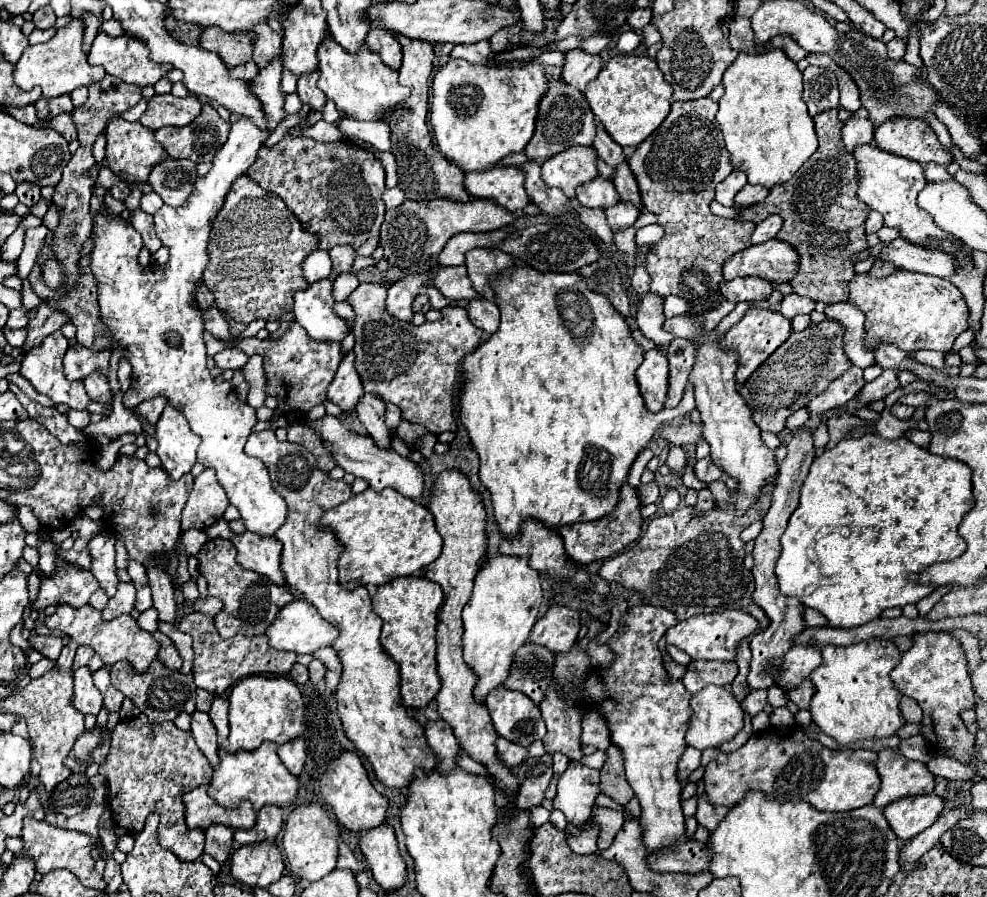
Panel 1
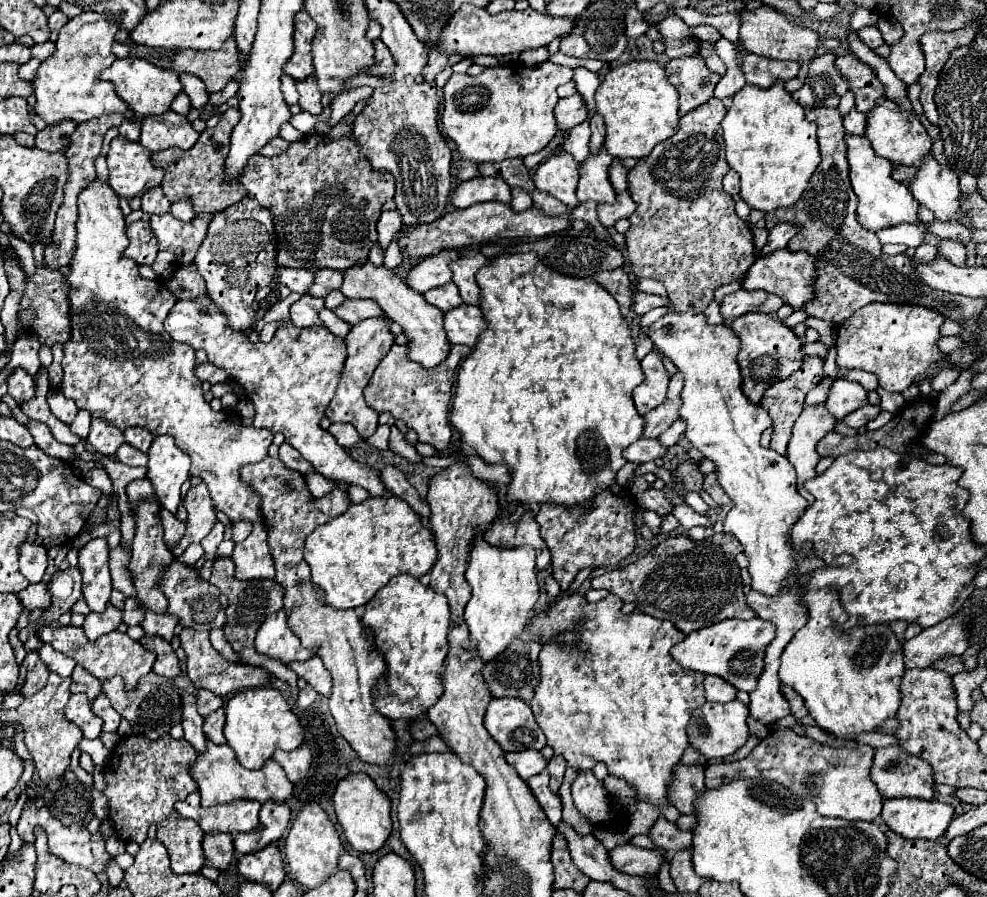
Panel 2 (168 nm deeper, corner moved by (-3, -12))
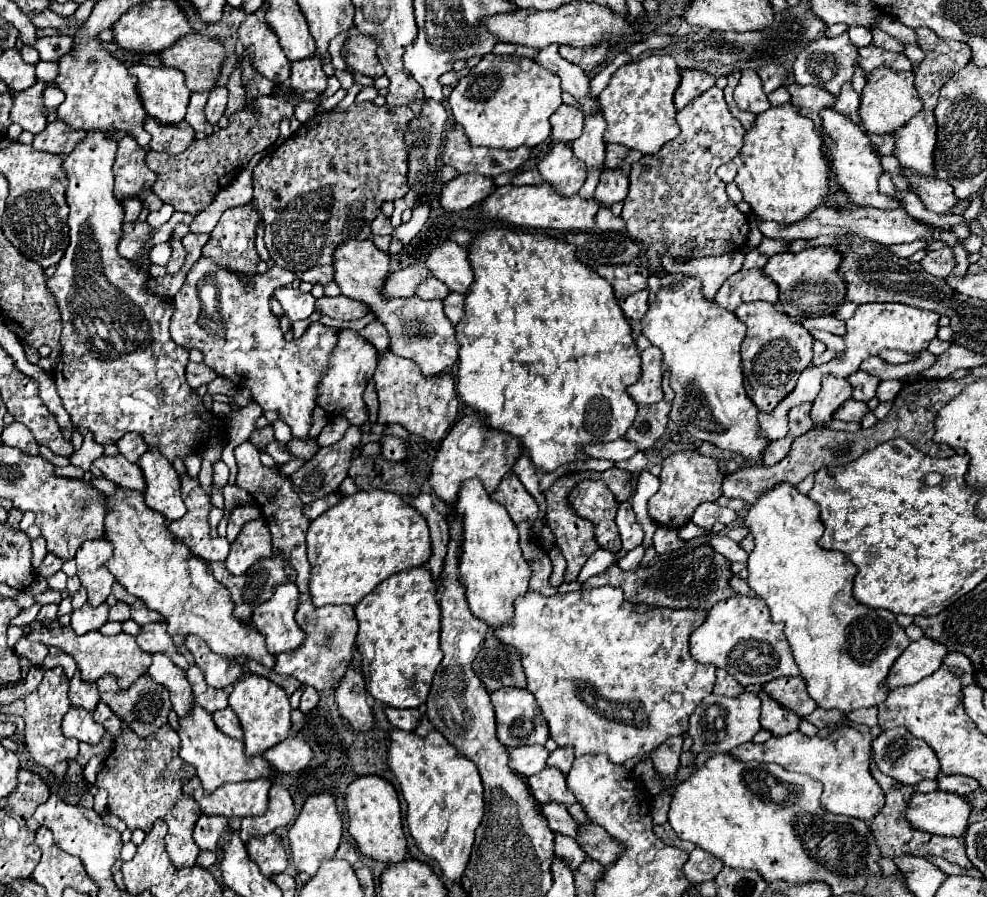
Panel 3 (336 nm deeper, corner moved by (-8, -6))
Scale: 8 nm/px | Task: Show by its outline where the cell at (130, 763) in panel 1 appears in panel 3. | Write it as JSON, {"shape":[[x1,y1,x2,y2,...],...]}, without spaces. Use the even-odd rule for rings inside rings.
{"shape":[[169,723,159,727,159,731,155,731,155,735,149,735,147,739,139,739,129,727,125,727,123,735,115,739,115,747,97,775,97,785,107,787,107,809,123,819,131,831,143,829,147,833,157,819,163,819,169,827,169,857,175,867,183,869,193,867,199,855,199,847,193,841,193,827,195,819,199,819,201,815,201,807,183,793,183,785,193,775,195,767,183,763,183,759,179,757,179,735,171,729]]}

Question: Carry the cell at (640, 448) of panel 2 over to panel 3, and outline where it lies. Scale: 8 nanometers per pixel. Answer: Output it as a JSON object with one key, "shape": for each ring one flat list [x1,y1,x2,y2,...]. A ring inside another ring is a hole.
{"shape":[[617,439,611,443,593,443,587,445,587,455,591,459,609,459,609,461,623,461,637,453,637,445,629,443,625,439]]}

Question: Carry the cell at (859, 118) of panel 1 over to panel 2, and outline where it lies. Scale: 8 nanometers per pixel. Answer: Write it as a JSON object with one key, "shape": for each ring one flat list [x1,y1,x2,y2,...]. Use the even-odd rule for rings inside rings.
{"shape":[[852,109,844,117,844,129,846,129,848,135,864,135,864,131,866,131,866,115]]}

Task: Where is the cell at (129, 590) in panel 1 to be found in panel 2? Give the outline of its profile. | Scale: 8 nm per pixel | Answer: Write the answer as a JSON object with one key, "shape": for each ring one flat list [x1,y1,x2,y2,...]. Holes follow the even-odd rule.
{"shape":[[108,605,104,613,88,613,84,621,84,631,86,631,86,637,94,641,110,631,116,631,120,623,122,623,122,611,114,605]]}

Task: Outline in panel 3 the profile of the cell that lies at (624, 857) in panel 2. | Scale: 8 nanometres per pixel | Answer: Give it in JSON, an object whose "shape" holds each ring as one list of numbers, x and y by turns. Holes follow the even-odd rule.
{"shape":[[593,823,587,825,579,825,579,837,575,839,579,843,579,847,583,849,583,853,595,861,599,861,603,867,609,863,615,863,615,859,621,853,619,843,607,835,607,831,603,827,597,827]]}

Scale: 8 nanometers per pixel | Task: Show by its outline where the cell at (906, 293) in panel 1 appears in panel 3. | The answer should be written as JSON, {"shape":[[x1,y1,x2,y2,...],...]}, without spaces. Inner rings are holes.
{"shape":[[865,303,859,305,857,311,853,313,851,319,847,319,847,335,843,337,847,343,845,355,841,359,833,359,821,367,807,367,799,381,797,387,777,405,777,409,773,413,759,413,759,425,763,435,767,435,769,441,779,439,783,435,787,435,787,411,795,405,801,403,811,403,815,399,815,395,819,393,819,385,821,379,825,375,837,375,837,377,849,377,853,371,859,369,859,363,865,361,871,355,877,355,881,349,899,349,905,353,921,353,927,349,929,341,937,335,939,329,939,315,933,311,923,311,923,309,915,309,909,305,901,305,901,303]]}

